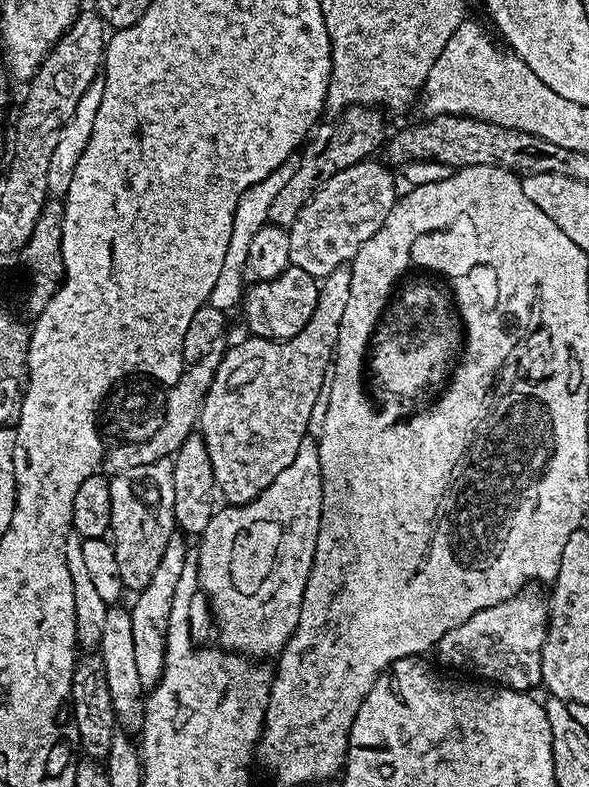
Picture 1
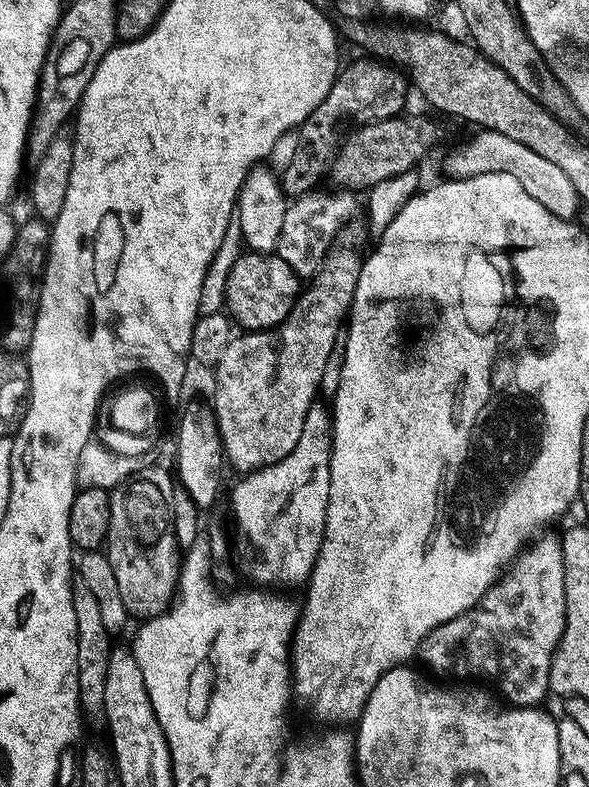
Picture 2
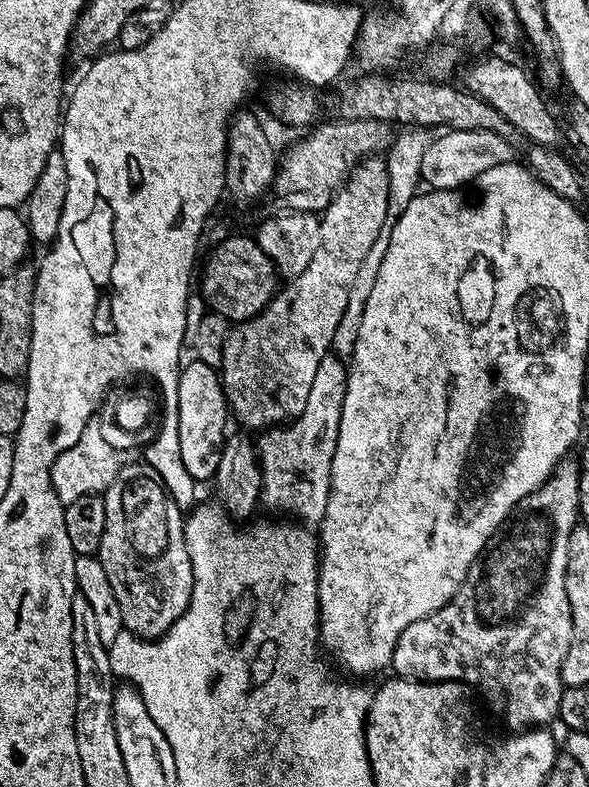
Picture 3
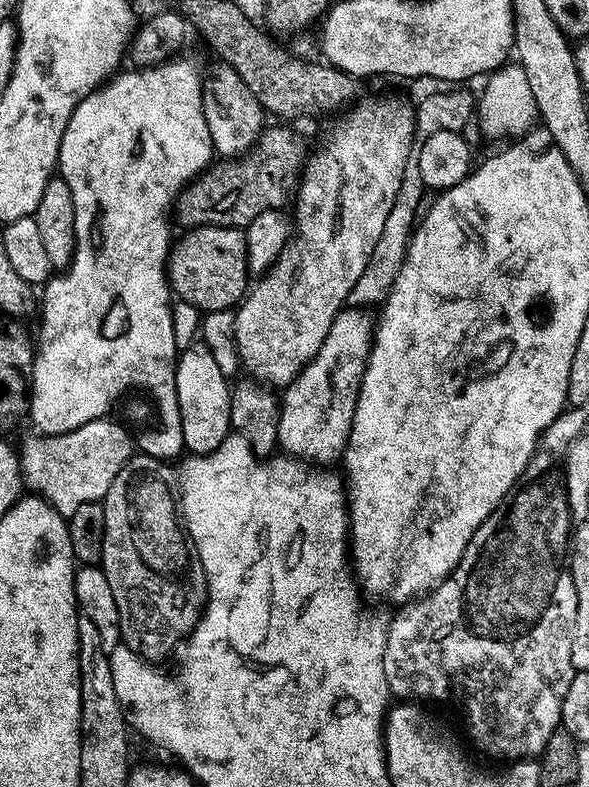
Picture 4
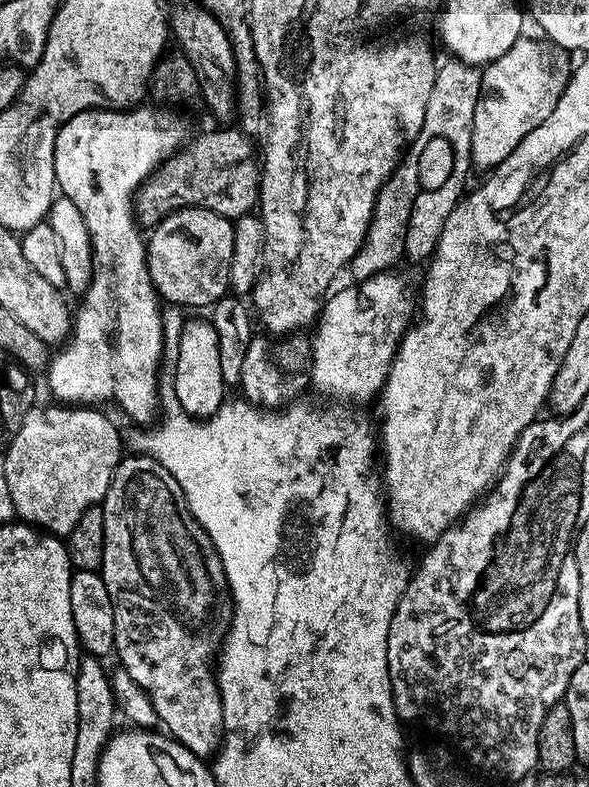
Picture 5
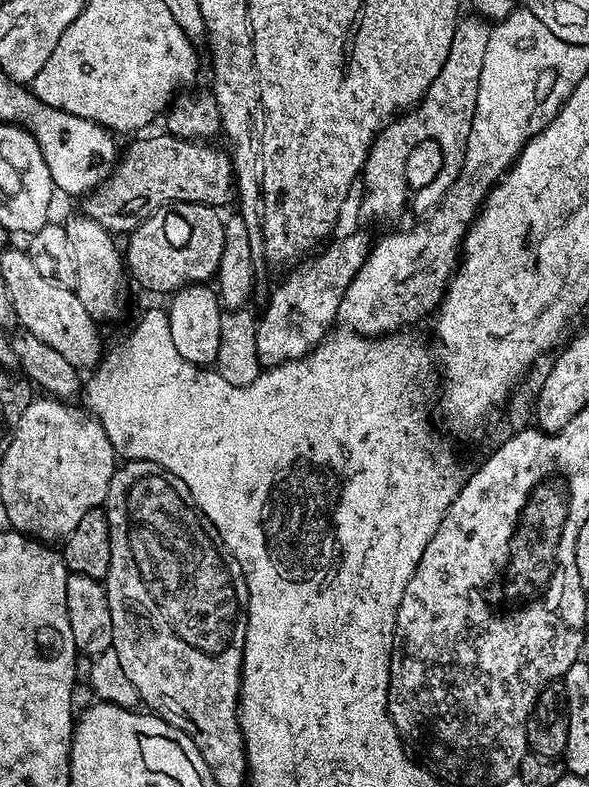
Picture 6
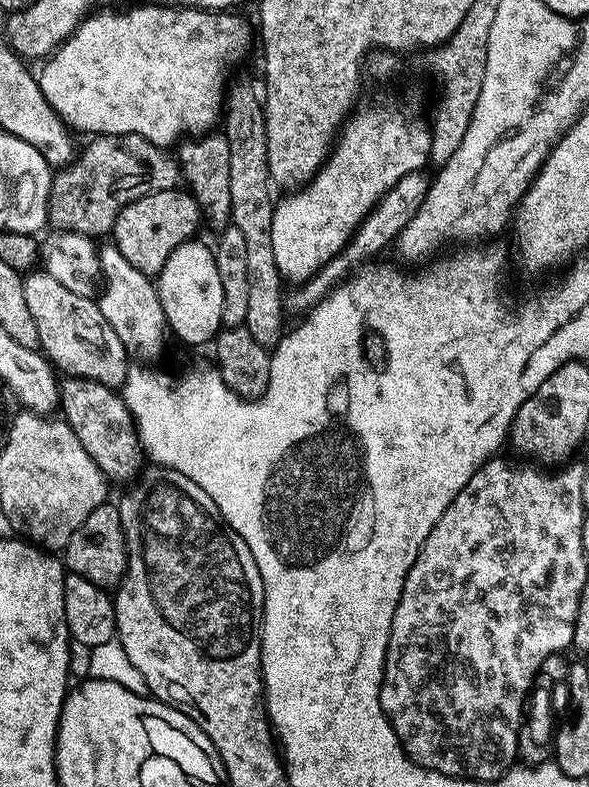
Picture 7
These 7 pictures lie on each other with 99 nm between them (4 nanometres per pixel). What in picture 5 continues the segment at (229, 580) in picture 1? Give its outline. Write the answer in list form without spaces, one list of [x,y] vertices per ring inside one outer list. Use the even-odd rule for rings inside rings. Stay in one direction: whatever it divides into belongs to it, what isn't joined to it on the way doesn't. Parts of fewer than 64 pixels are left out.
[[[380,272],[359,281],[354,286],[357,288],[337,287],[327,297],[314,328],[316,333],[310,336],[312,384],[322,395],[360,404],[383,389],[388,367],[418,308],[414,292],[397,272]]]

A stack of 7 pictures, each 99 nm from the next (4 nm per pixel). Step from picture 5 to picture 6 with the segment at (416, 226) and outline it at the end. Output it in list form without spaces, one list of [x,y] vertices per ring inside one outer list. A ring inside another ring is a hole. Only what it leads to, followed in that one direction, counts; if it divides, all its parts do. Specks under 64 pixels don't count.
[[[465,17],[457,23],[446,62],[415,110],[395,117],[385,124],[368,152],[368,156],[384,152],[384,160],[396,160],[396,156],[400,156],[400,160],[410,160],[413,157],[412,149],[417,144],[432,141],[438,144],[438,154],[441,158],[439,173],[430,183],[419,185],[410,200],[411,211],[414,210],[420,218],[431,215],[442,205],[444,196],[458,180],[462,163],[465,161],[466,143],[469,142],[477,110],[478,82],[481,81],[482,63],[491,31],[483,19],[474,18]]]

